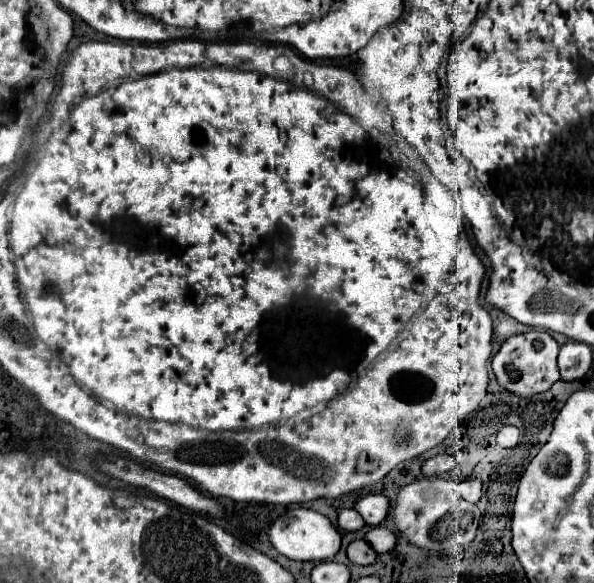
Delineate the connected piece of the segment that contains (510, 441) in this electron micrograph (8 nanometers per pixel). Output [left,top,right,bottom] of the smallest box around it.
[497,425,519,449]

